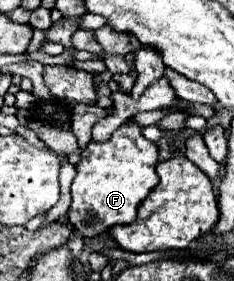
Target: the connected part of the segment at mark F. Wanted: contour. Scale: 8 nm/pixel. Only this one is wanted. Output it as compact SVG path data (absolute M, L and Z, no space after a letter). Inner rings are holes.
M132 118L122 124L106 142L88 142L76 164L76 178L72 182L72 204L68 220L82 236L98 236L114 224L130 224L136 220L138 204L158 184L156 164L158 146L142 136L142 126Z

